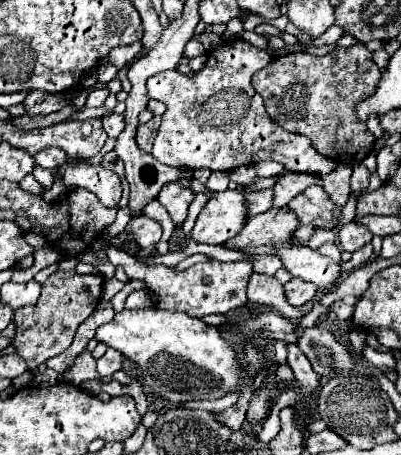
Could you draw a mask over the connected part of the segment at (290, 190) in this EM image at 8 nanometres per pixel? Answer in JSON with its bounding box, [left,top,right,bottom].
[273,173,321,203]

